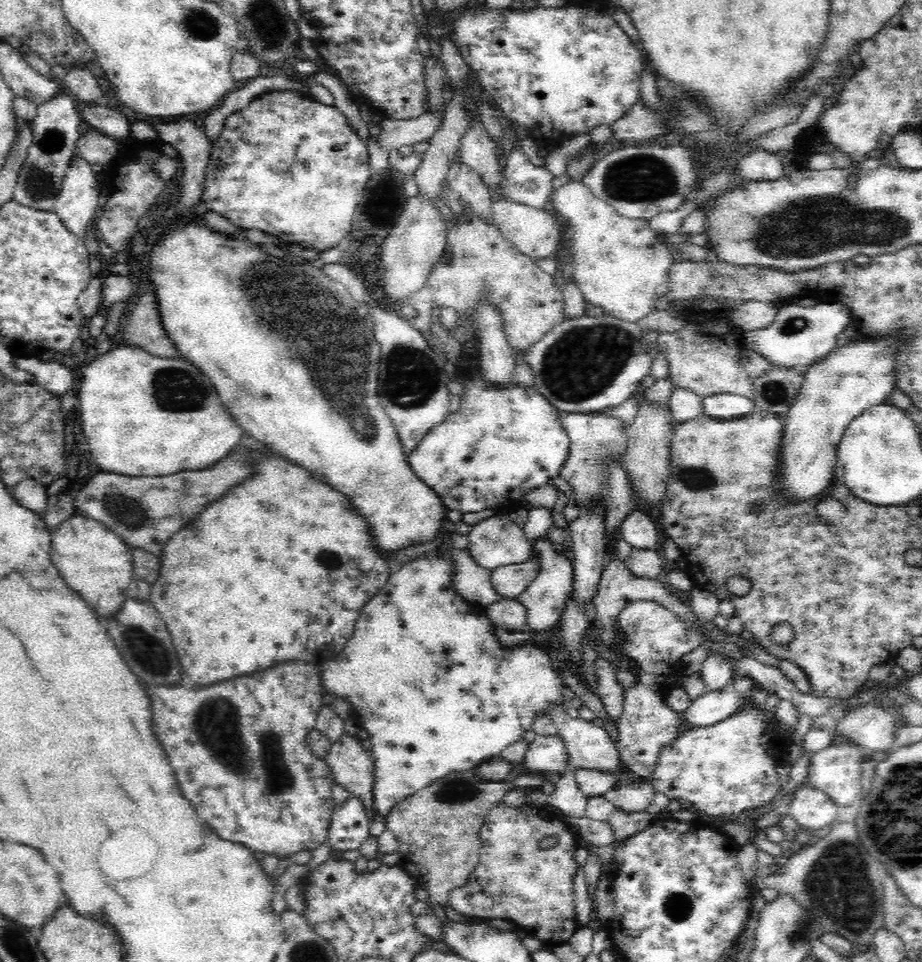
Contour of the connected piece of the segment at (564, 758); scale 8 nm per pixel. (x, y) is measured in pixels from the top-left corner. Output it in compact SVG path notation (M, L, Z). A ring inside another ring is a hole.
M537 735L523 760L526 770L534 772L552 772L561 774L568 766L569 754L560 735Z

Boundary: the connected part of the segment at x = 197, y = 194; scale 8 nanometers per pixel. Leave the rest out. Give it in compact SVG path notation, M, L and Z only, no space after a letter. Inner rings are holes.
M177 117L172 120L174 122L168 122L168 124L162 124L160 122L158 124L156 118L148 118L146 122L148 124L154 124L155 131L158 133L162 143L171 144L178 152L177 162L183 171L183 185L180 191L178 206L180 206L180 217L182 219L189 218L190 220L196 218L194 206L198 206L198 200L200 200L204 192L205 170L210 160L213 144L206 136L205 131L202 131L194 121L184 119L184 117Z

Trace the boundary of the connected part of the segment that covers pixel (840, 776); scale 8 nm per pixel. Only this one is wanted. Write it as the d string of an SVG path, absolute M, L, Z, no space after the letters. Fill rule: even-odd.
M854 743L842 746L830 745L824 750L811 754L810 766L805 778L809 786L823 790L838 806L855 806L860 802L862 782L860 781L862 768L860 763L866 751Z

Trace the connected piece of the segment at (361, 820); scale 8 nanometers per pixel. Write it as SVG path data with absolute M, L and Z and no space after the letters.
M350 795L332 813L326 842L334 850L359 850L370 836L372 814L358 795Z

